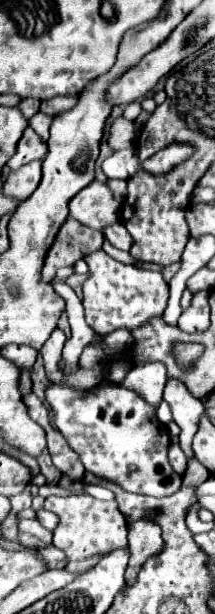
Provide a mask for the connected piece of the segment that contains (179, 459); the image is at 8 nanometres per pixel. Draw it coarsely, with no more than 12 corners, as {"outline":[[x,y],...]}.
{"outline":[[180,444],[170,446],[168,458],[178,474],[186,470],[186,456]]}

